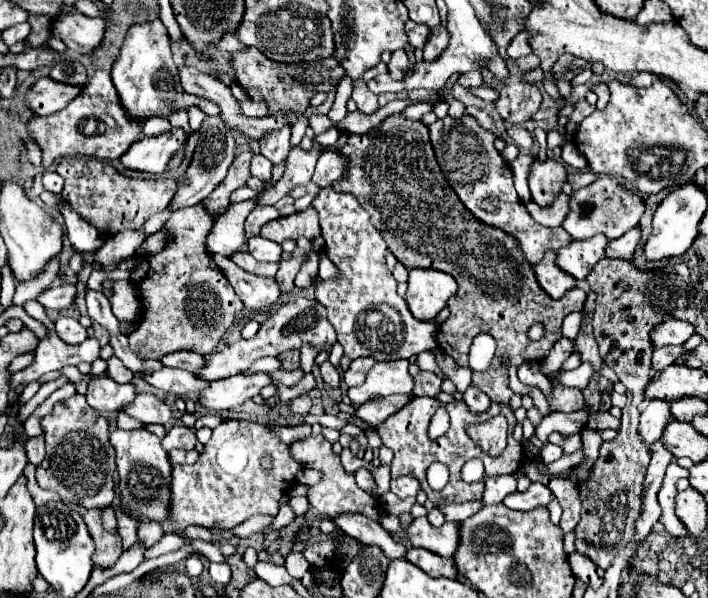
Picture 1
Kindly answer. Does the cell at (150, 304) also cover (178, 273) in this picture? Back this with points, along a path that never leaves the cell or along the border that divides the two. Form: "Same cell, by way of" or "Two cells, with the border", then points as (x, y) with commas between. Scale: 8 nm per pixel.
Same cell, by way of (155, 296)

